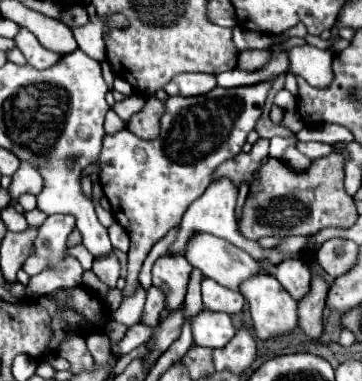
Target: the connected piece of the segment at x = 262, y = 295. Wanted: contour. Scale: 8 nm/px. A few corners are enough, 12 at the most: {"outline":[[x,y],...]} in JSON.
{"outline":[[274,275],[240,287],[256,339],[296,331],[294,299]]}

